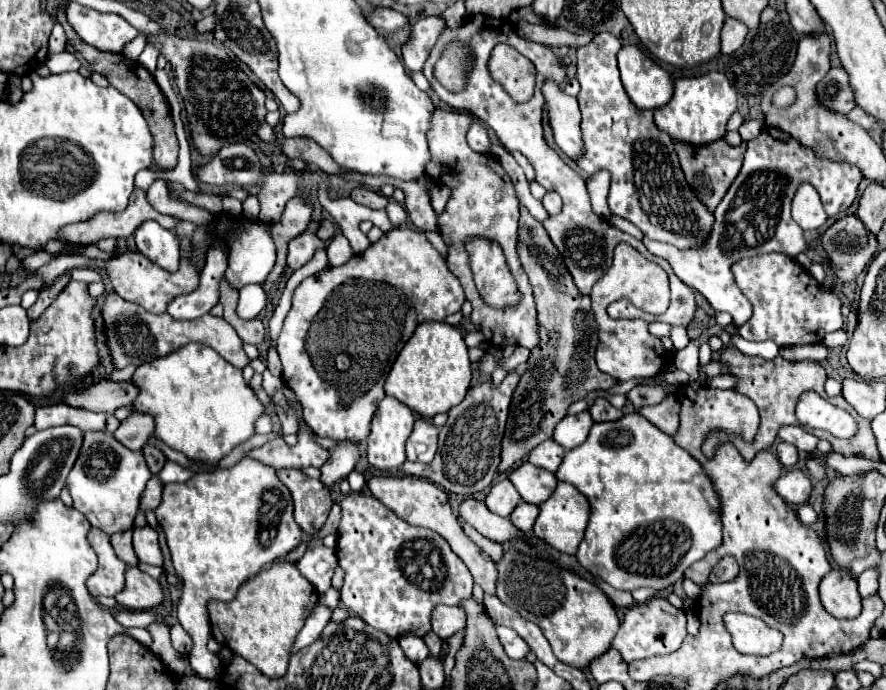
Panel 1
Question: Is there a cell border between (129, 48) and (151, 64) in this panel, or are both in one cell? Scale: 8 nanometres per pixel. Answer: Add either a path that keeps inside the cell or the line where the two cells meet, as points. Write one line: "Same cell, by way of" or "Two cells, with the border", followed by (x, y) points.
Two cells, with the border (138, 60), (138, 57), (146, 47), (147, 42)

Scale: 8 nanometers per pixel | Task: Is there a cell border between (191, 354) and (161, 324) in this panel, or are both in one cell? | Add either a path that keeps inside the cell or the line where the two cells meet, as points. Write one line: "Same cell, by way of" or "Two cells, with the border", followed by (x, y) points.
Two cells, with the border (138, 366), (156, 360), (158, 357), (165, 357), (170, 353), (175, 353), (186, 345), (197, 343), (212, 347), (226, 361), (243, 370)

